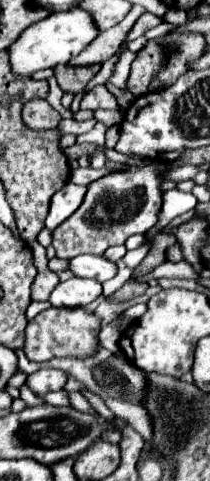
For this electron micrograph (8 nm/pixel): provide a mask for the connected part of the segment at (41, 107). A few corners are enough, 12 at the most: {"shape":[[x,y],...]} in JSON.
{"shape":[[44,99],[22,107],[32,131],[57,128],[61,116]]}

